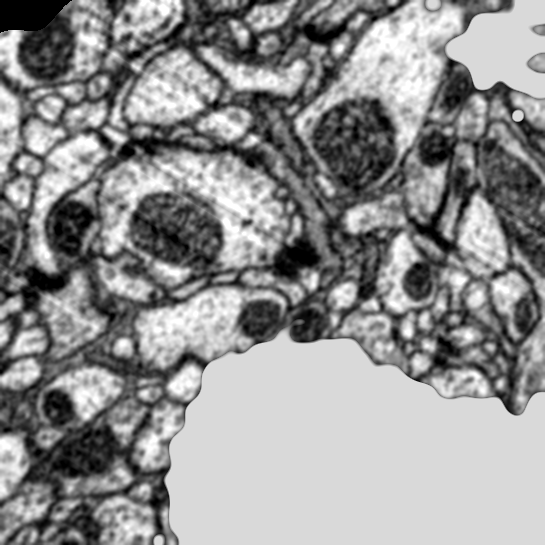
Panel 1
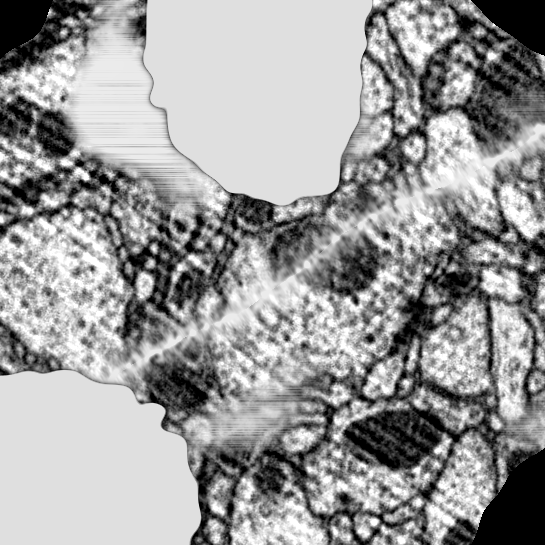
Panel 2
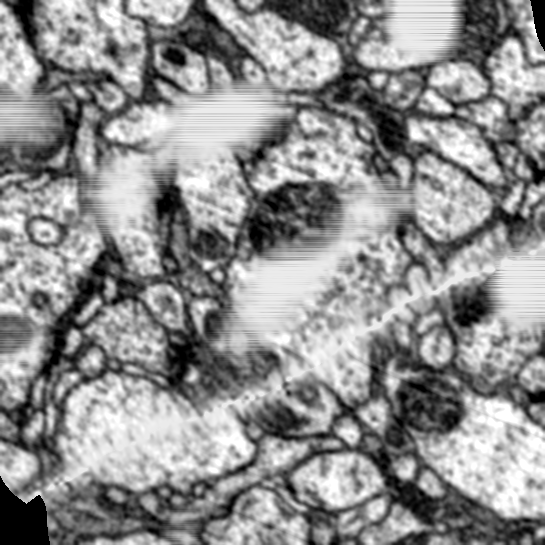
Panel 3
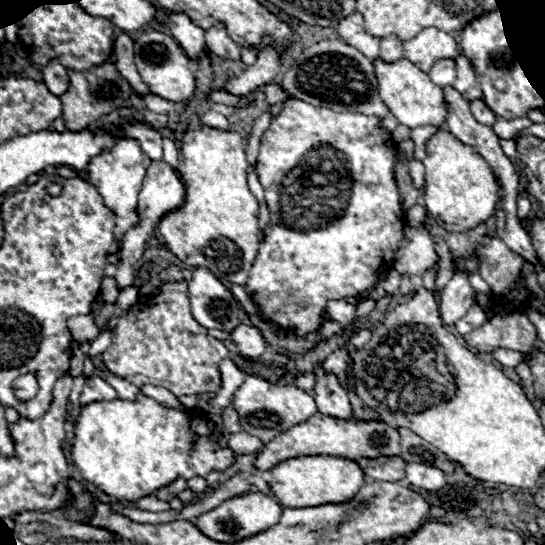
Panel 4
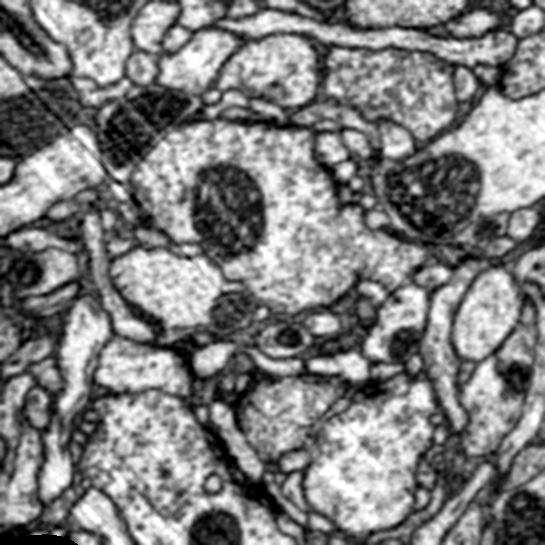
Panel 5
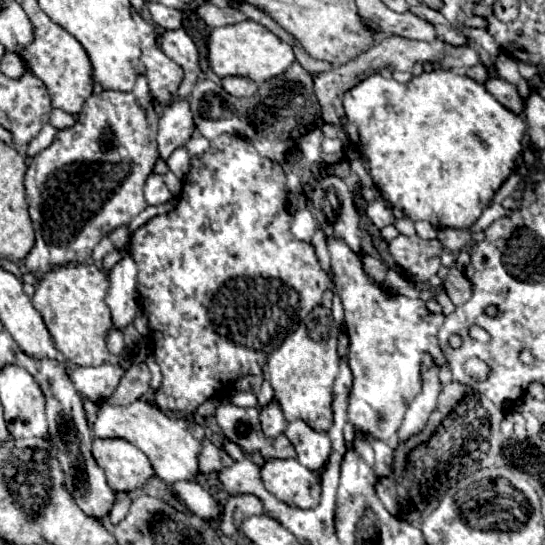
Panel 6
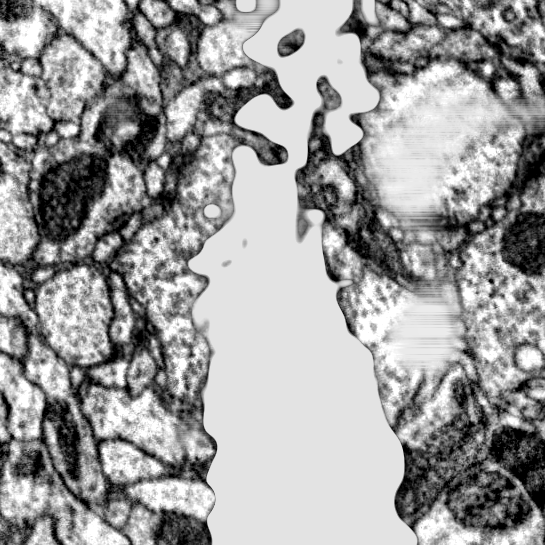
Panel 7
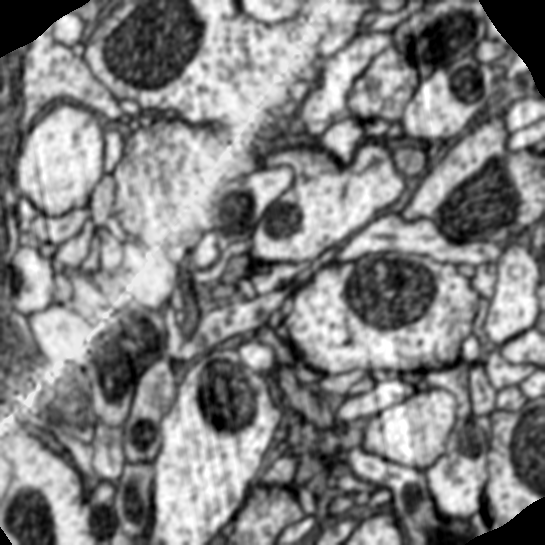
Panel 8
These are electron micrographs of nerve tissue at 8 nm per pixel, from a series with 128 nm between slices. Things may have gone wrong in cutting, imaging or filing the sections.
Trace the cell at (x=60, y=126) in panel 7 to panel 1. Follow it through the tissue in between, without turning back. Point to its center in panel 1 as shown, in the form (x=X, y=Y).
(x=340, y=43)

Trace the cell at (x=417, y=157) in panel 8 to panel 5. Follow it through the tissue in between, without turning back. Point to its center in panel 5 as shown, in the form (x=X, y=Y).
(x=115, y=249)

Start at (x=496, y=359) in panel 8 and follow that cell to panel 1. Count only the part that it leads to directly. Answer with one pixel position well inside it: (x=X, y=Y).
(x=85, y=115)

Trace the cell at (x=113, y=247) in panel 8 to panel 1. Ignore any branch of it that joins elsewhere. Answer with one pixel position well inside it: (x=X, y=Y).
(x=425, y=322)

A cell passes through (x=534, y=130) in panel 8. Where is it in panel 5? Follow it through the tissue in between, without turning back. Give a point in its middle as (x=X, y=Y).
(x=57, y=212)

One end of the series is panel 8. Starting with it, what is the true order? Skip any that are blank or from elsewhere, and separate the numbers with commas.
8, 1, 4, 5, 3, 2, 6, 7

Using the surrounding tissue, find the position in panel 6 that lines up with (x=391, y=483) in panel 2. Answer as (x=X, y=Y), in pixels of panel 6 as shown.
(x=58, y=161)

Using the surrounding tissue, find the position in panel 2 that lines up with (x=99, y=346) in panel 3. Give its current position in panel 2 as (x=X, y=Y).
(x=106, y=197)

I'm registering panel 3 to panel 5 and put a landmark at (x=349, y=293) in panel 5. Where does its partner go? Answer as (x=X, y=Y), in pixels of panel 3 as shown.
(x=274, y=357)

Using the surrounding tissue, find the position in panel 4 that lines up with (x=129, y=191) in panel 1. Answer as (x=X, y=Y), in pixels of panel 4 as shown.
(x=361, y=134)

